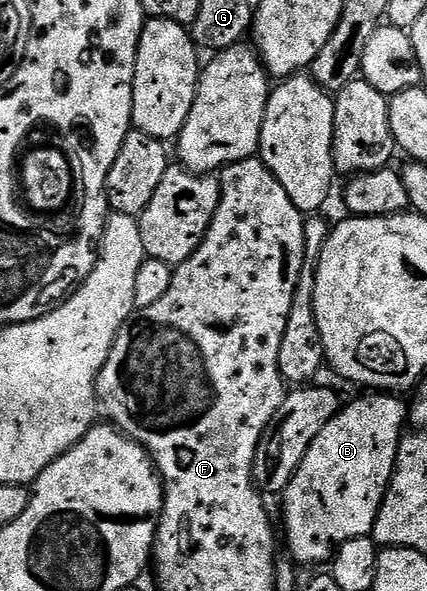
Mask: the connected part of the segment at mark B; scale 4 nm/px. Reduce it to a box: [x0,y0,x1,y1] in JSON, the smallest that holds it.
[282,394,409,565]

